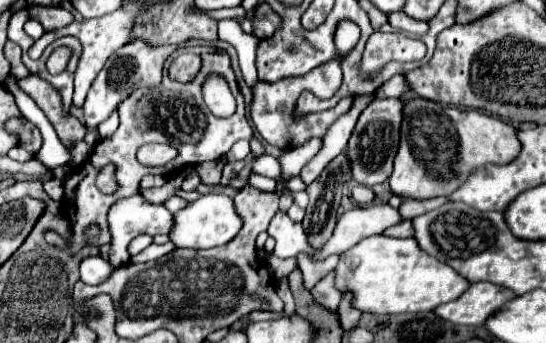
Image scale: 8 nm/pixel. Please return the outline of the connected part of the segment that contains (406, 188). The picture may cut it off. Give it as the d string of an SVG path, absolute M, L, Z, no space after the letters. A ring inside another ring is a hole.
M412 97L404 101L402 109L400 147L394 159L394 173L390 175L390 189L402 199L450 195L476 167L486 163L506 165L518 151L520 141L510 123L474 109L460 111L422 97Z

